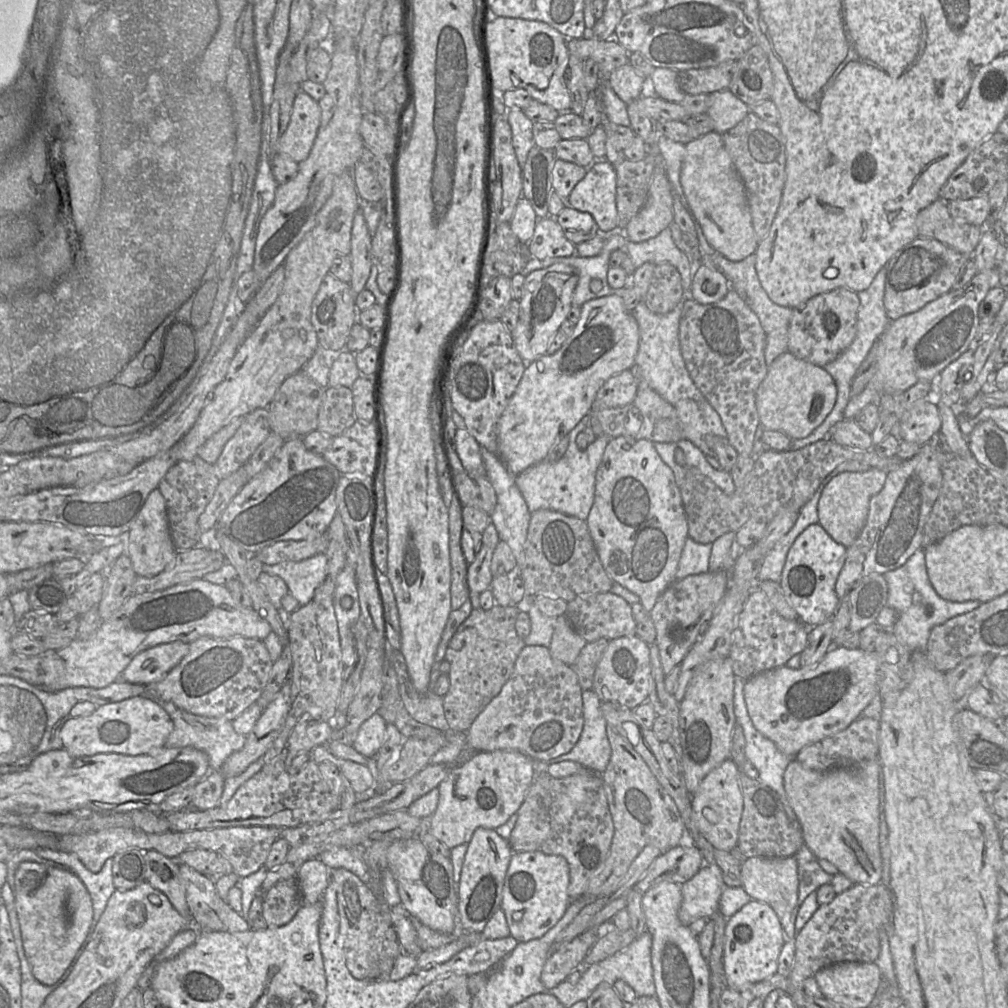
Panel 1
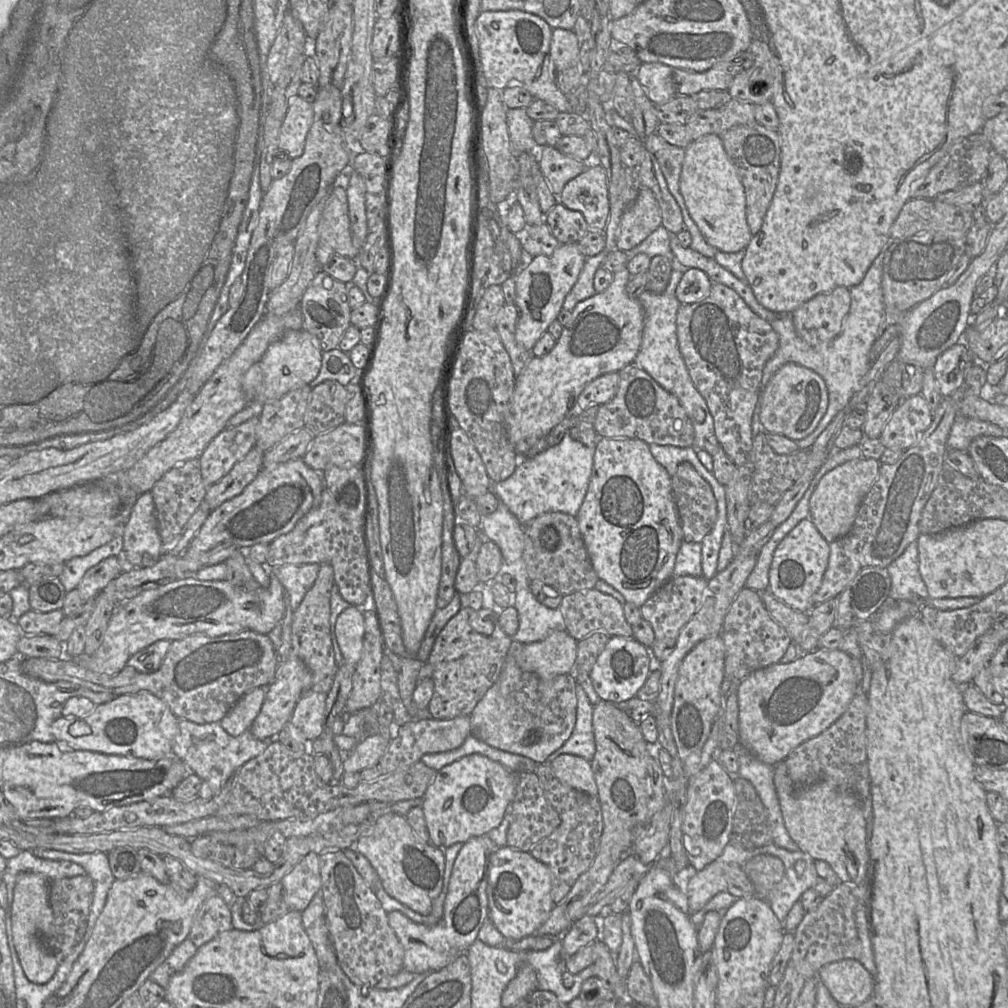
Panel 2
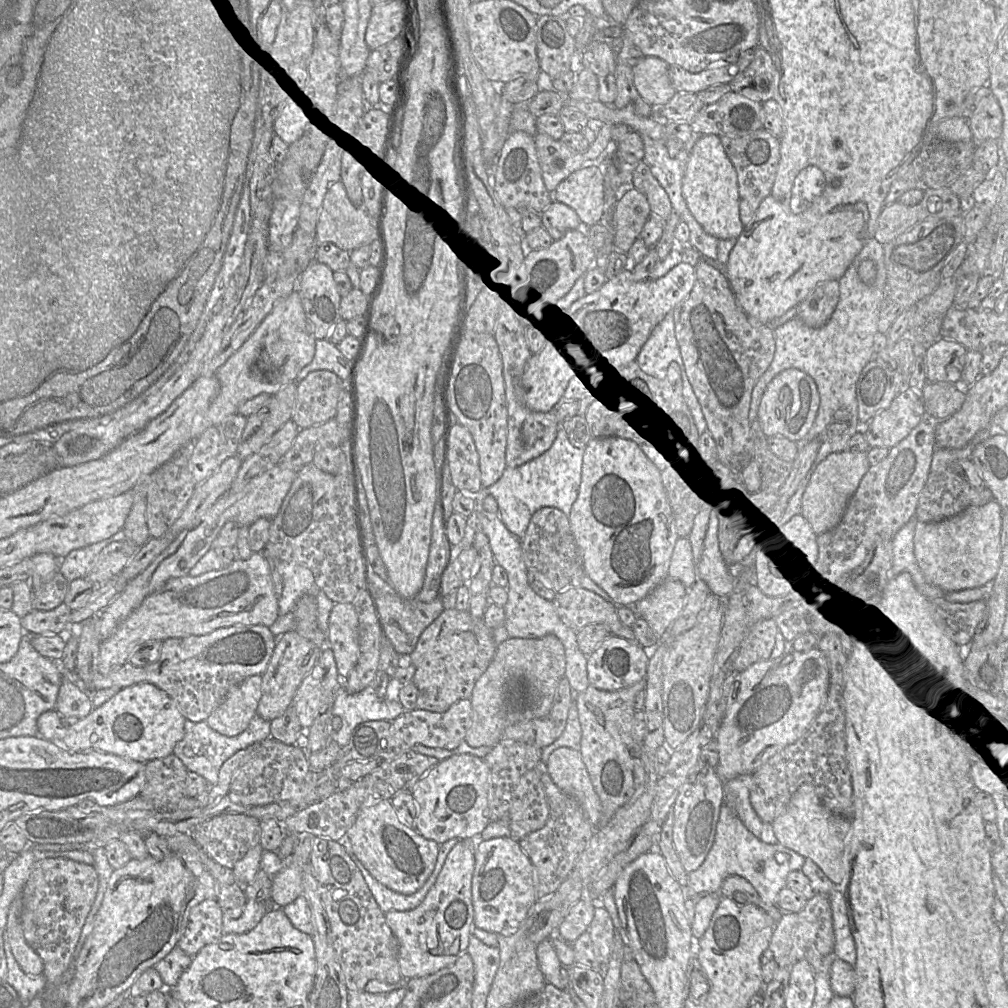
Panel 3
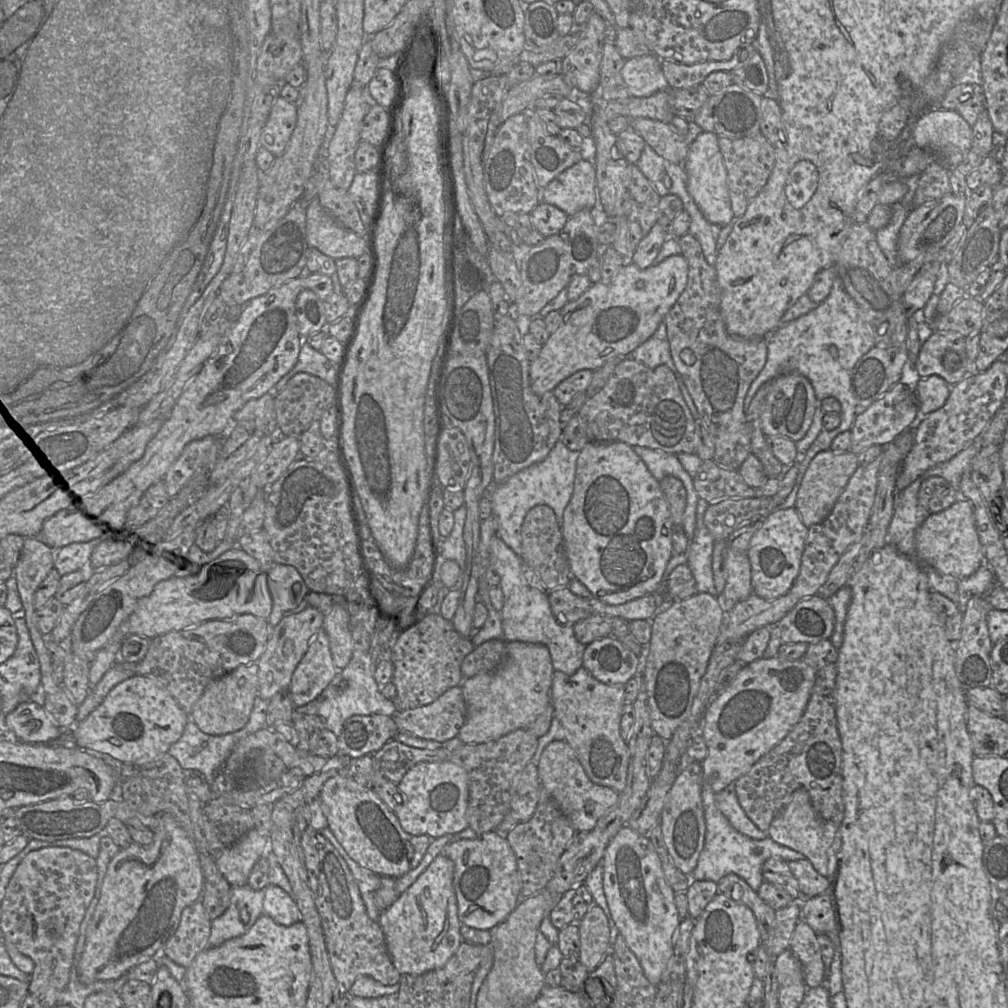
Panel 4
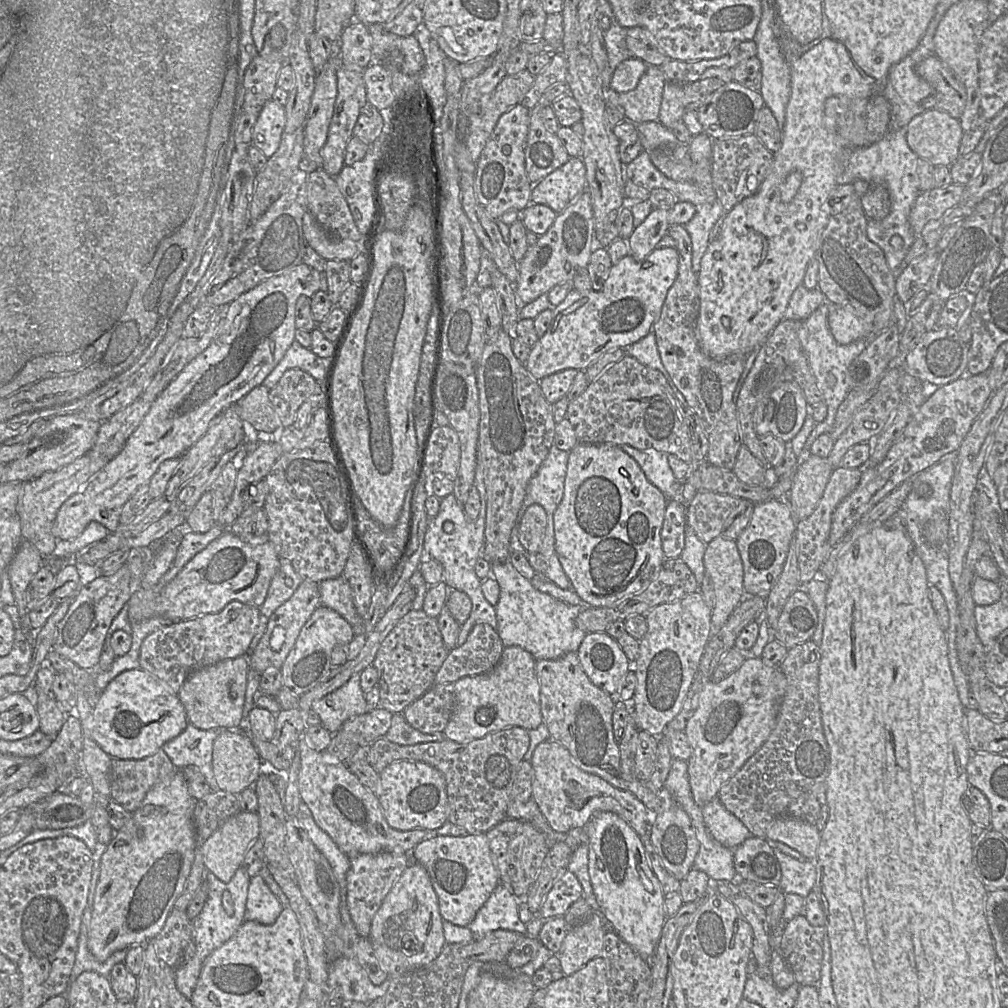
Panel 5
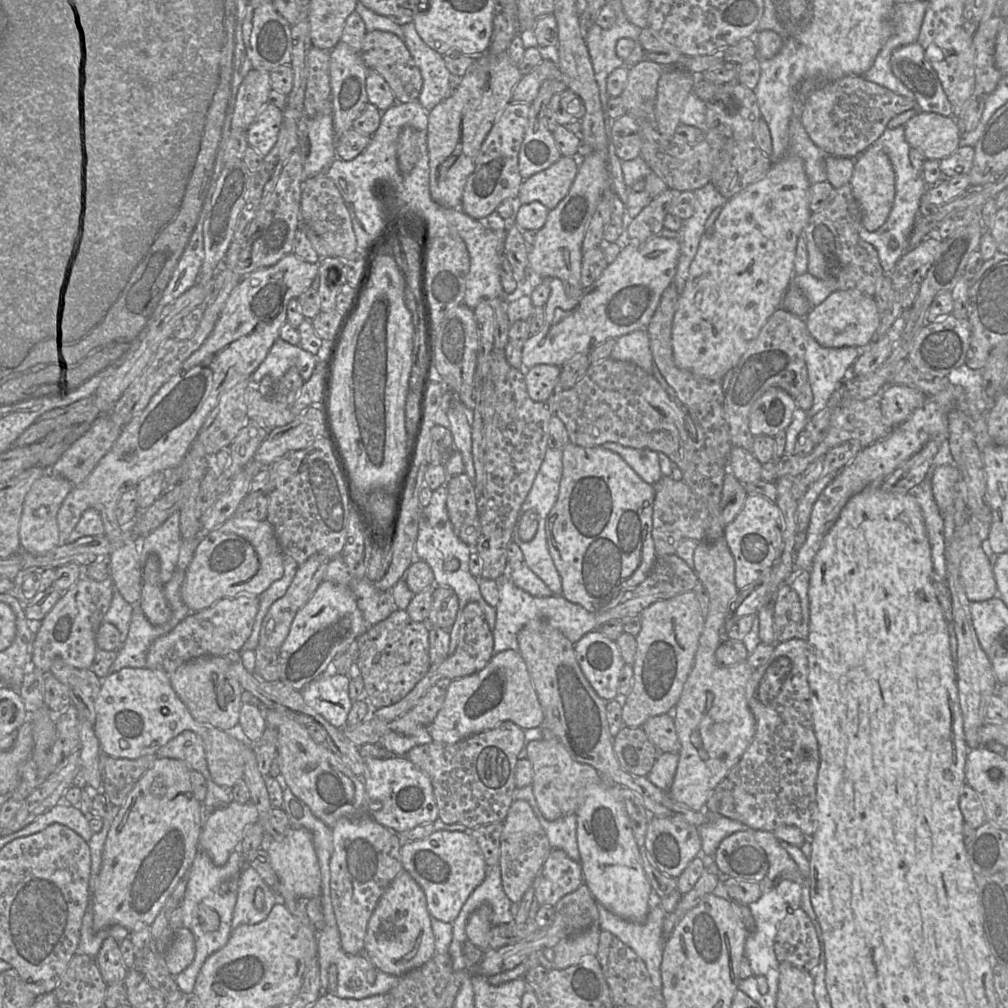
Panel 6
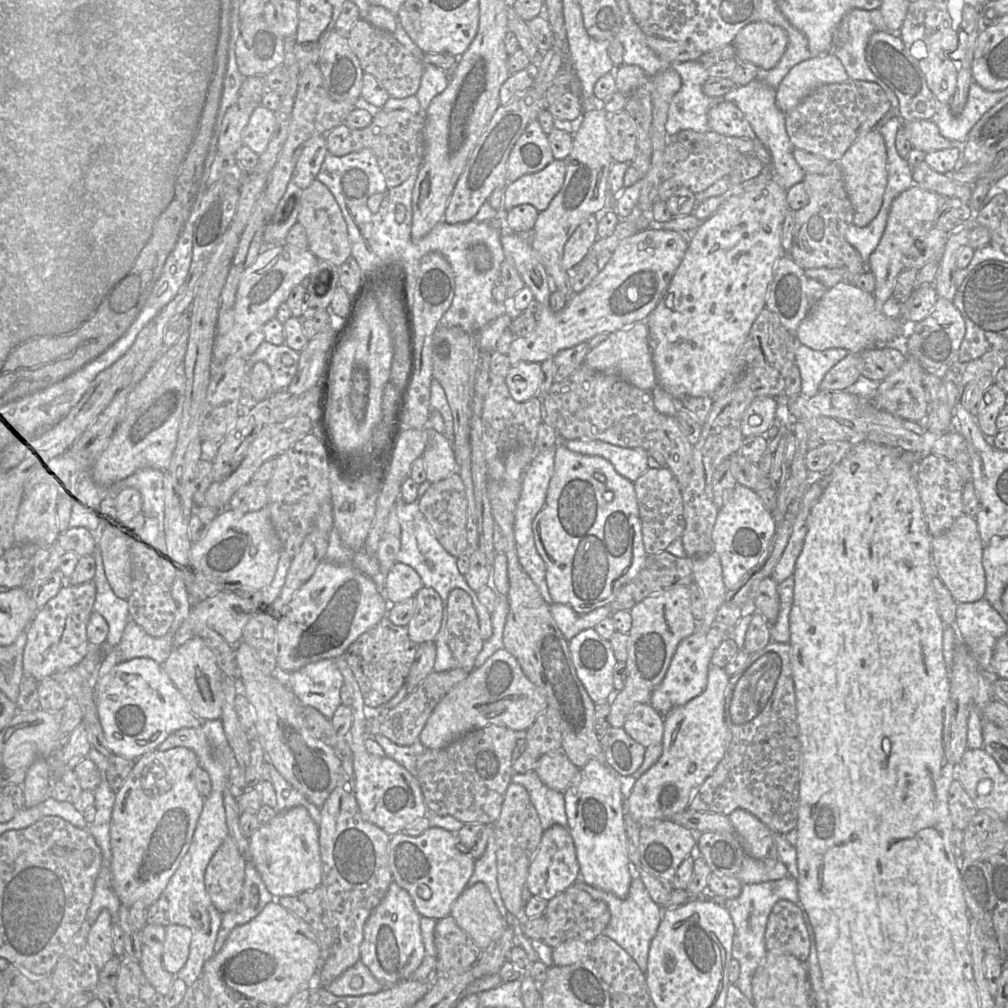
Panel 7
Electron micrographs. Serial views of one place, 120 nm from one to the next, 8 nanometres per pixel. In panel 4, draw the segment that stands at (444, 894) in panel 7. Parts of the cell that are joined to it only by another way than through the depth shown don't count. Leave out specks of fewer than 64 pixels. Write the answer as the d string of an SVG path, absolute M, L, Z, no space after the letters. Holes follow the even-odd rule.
M489 831L476 839L451 842L443 847L440 855L454 863L453 888L461 924L490 931L504 922L521 901L521 877L505 835Z

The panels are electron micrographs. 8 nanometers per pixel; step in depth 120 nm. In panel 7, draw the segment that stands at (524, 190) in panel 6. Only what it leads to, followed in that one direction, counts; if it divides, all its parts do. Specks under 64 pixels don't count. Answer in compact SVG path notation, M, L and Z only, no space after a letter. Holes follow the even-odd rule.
M554 159L542 170L526 174L504 188L503 210L522 204L531 204L539 212L548 208L565 180L564 160Z

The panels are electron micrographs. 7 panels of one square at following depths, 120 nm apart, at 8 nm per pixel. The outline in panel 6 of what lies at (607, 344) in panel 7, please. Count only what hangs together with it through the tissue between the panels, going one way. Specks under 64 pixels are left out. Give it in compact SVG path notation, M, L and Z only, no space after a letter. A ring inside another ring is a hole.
M645 329L636 330L617 338L610 358L632 362L652 374L653 358L647 331Z

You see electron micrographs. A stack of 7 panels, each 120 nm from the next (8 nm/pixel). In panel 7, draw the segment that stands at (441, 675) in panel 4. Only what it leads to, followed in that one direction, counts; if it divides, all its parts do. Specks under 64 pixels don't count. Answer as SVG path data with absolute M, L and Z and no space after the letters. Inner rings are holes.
M386 616L347 648L343 656L359 685L364 706L379 707L397 694L410 672L417 648L409 638L407 626L397 626Z

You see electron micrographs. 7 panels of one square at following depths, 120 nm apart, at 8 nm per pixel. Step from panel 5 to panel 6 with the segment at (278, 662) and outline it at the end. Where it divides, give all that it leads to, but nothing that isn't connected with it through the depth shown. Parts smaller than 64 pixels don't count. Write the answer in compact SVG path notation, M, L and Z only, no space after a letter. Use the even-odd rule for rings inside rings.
M323 555L310 556L303 564L299 565L296 574L286 593L277 599L269 608L261 626L259 645L269 650L279 651L284 640L289 634L292 621L297 612L311 599L319 584L324 580L324 573L329 559Z

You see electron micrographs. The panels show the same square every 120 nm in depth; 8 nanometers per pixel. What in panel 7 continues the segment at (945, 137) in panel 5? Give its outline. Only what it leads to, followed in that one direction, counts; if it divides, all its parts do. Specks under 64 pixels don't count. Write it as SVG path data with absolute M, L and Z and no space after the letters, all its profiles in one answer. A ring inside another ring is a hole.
M931 120L903 122L903 130L913 148L924 153L961 146L943 137L938 126Z

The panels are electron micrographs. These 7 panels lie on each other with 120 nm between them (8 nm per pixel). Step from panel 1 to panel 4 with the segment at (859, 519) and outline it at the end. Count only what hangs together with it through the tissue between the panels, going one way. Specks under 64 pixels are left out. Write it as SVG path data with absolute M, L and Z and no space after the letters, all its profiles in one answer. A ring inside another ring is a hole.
M821 451L812 459L803 476L795 504L795 509L806 527L819 524L827 518L859 466L858 456L849 451Z

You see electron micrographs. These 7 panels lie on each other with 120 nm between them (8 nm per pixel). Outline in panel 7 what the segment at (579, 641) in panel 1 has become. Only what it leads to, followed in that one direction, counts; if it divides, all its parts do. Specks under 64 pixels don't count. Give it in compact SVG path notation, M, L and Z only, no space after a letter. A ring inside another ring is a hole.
M502 648L440 700L421 731L419 741L426 749L439 750L465 733L489 725L504 726L516 732L527 730L547 707L545 697L525 676L517 659Z

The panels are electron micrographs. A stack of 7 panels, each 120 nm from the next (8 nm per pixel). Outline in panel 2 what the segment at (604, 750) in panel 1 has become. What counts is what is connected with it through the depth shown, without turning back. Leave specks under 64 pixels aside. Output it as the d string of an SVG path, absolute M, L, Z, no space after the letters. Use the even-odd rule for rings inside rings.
M577 684L576 722L571 736L555 752L549 755L546 762L551 762L561 754L573 754L591 762L596 752L593 730L593 708L584 689Z

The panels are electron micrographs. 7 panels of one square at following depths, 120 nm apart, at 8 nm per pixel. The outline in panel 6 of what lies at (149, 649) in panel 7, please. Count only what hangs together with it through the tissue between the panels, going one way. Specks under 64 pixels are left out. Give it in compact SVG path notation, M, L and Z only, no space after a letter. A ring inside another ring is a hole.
M139 603L132 604L133 610L127 638L119 648L117 657L110 667L110 673L122 668L144 668L150 645L158 637L166 635L176 625L176 610L171 607L171 618L164 624L154 626L144 615Z

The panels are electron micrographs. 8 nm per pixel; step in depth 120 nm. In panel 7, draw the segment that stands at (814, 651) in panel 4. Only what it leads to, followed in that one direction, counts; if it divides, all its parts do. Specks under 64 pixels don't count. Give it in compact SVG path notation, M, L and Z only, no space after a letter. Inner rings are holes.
M771 641L763 649L756 653L750 654L750 658L740 673L730 678L725 691L725 721L732 733L731 743L713 773L695 790L688 804L688 809L698 812L714 812L728 816L736 809L744 809L763 822L773 833L786 834L795 830L798 821L799 806L799 774L801 764L801 743L799 739L799 728L797 724L797 708L795 687L790 662L790 645L789 643L779 643Z

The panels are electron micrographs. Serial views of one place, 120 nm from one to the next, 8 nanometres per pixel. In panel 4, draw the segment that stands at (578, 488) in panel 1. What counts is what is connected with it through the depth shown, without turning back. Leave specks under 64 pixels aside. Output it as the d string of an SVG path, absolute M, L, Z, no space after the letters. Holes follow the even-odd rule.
M560 439L550 453L541 461L519 471L501 484L493 485L485 494L492 502L493 515L497 521L497 535L521 557L521 529L528 511L536 505L544 504L553 509L558 523L563 522L563 514L573 489L579 451L570 450Z

